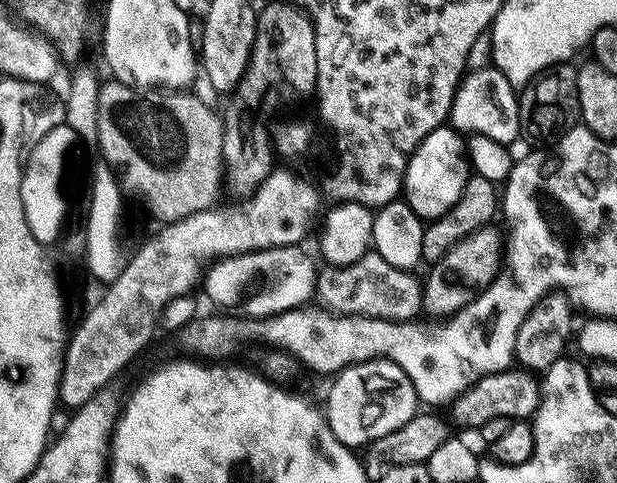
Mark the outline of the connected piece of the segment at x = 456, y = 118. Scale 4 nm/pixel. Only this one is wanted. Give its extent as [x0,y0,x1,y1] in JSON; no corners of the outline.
[449,69,522,147]

